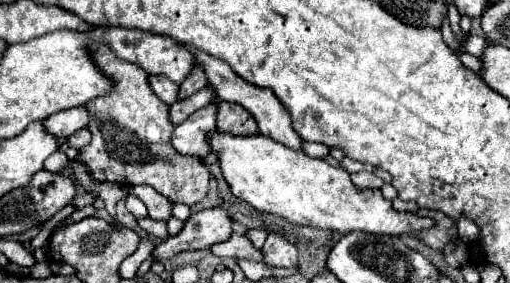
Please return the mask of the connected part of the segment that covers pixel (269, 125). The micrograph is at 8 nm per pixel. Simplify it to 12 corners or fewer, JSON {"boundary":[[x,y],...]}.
{"boundary":[[201,52],[217,98],[243,106],[259,132],[303,150],[287,108],[269,88],[249,84],[229,64]]}

